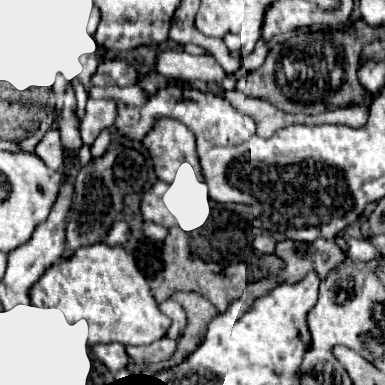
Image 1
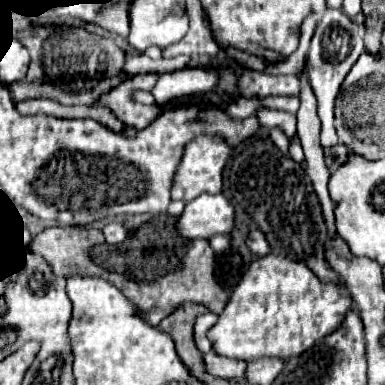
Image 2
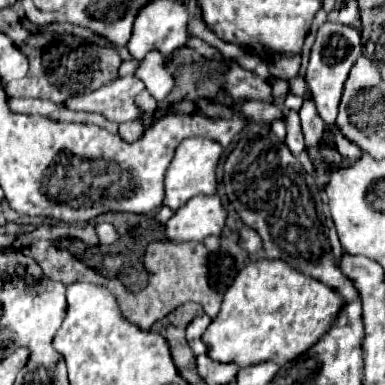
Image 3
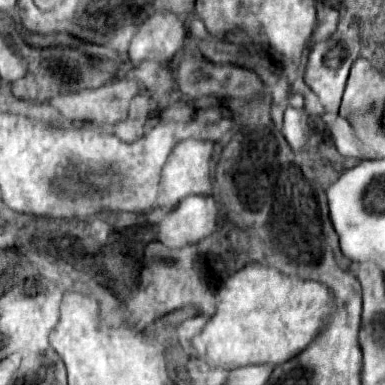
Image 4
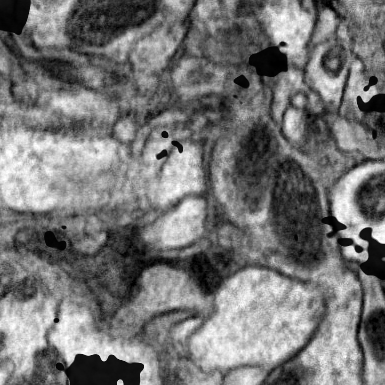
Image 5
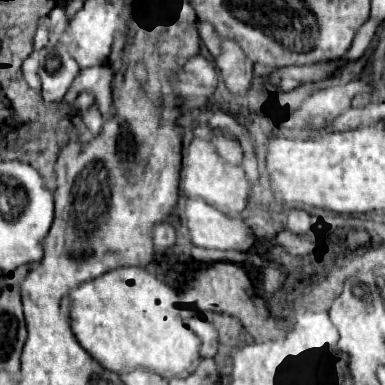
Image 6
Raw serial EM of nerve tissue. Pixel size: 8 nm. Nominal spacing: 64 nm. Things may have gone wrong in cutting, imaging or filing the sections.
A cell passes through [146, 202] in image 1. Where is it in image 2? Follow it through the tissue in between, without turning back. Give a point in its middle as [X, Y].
[208, 215]

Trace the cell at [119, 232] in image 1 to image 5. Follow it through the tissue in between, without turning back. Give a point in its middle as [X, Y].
[229, 237]

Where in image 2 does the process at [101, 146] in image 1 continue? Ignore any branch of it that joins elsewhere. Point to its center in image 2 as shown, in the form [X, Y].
[277, 136]

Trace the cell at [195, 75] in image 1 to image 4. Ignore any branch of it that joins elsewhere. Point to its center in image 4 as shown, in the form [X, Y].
[145, 74]

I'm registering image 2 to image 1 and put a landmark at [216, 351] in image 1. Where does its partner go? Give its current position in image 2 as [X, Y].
[168, 362]

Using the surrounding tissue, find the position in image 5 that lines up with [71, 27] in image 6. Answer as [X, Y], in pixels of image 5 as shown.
[313, 27]

